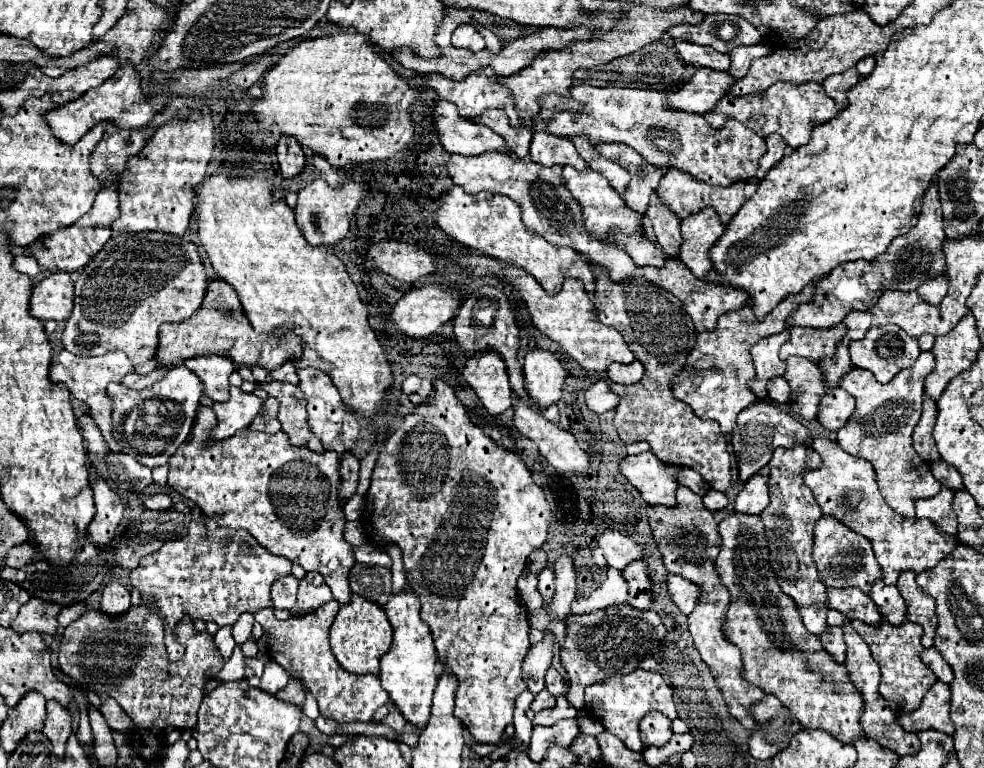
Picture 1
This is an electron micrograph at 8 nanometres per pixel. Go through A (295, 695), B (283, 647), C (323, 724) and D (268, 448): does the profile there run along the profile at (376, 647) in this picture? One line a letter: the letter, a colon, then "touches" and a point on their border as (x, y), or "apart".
A: apart
B: touches (335, 656)
C: apart
D: touches (349, 600)

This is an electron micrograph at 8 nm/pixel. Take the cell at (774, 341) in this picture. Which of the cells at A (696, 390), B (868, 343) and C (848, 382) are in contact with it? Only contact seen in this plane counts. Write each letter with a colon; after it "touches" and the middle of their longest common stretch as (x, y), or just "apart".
A: touches (753, 362)
B: apart
C: apart

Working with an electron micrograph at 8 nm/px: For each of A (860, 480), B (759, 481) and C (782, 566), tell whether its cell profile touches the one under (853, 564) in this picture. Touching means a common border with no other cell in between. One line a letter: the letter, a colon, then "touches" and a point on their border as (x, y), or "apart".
A: touches (861, 535)
B: apart
C: touches (811, 554)

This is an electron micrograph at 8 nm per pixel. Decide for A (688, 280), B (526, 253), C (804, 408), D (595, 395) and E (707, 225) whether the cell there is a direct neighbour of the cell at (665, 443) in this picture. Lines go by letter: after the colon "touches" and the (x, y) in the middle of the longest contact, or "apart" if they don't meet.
A: touches (673, 295)
B: touches (594, 280)
C: apart
D: touches (614, 393)
E: apart

